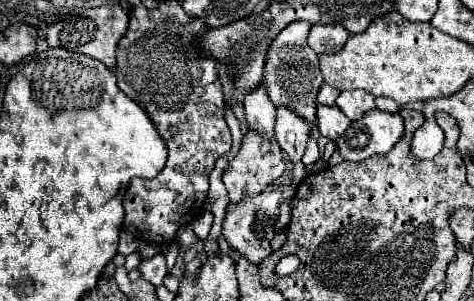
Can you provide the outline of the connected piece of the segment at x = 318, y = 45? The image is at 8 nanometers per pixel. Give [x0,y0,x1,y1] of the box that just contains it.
[309,25,349,53]

